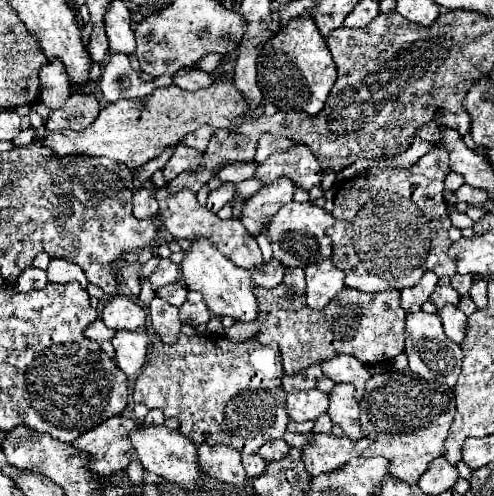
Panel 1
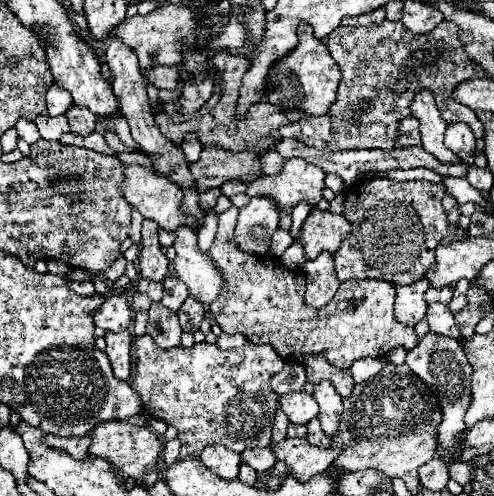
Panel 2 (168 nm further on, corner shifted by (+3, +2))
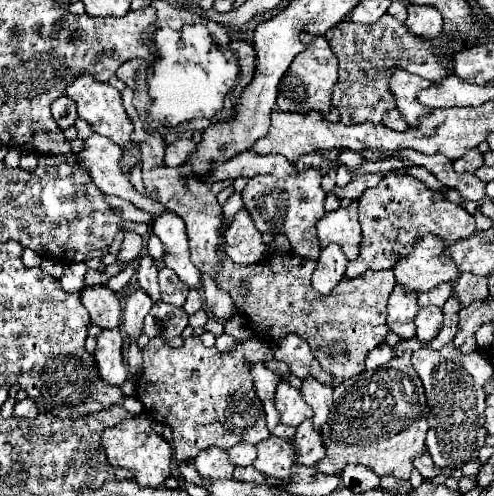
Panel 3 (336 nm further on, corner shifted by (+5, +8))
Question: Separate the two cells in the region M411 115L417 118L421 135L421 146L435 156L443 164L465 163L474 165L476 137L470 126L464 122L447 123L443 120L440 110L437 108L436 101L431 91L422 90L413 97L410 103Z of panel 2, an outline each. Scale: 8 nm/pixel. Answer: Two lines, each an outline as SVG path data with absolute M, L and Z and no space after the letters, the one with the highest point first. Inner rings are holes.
M422 90L410 103L411 115L417 118L421 135L421 146L443 164L461 163L461 158L453 154L444 144L447 122L443 120L431 91Z
M464 122L447 123L444 144L453 154L461 158L462 163L474 165L476 137L470 126Z

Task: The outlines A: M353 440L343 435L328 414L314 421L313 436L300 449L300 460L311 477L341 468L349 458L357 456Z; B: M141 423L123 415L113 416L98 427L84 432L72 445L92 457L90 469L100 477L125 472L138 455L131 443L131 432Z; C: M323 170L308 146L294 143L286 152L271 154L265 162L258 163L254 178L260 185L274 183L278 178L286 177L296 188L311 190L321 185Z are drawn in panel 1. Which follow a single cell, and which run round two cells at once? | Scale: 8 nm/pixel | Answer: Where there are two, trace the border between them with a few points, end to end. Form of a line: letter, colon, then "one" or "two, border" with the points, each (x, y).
A: two, border (313, 433), (321, 432), (335, 436), (342, 435)
B: one
C: one

